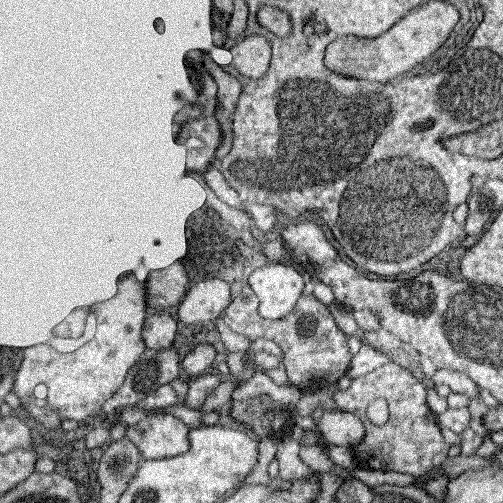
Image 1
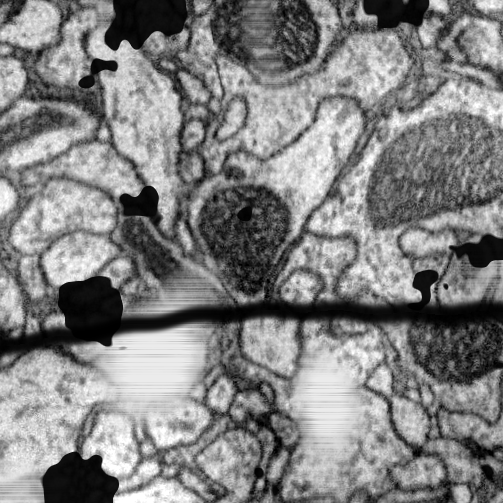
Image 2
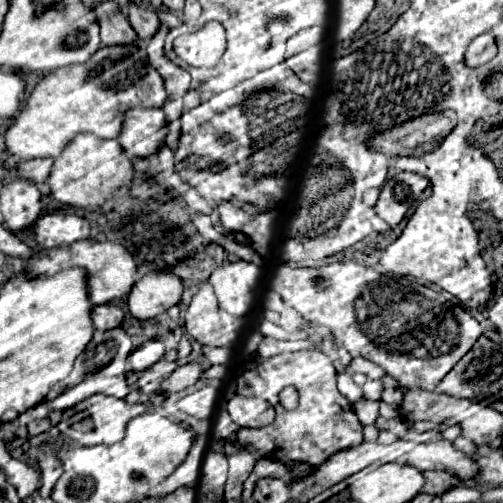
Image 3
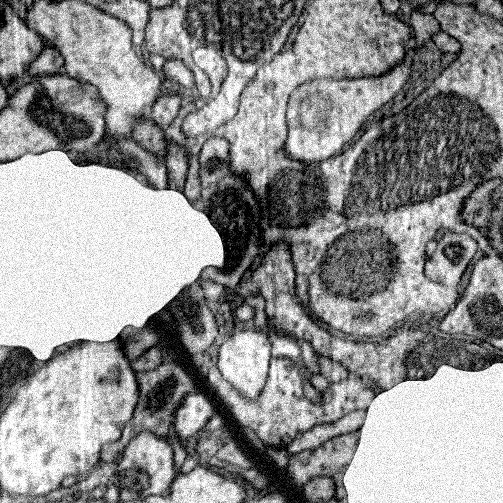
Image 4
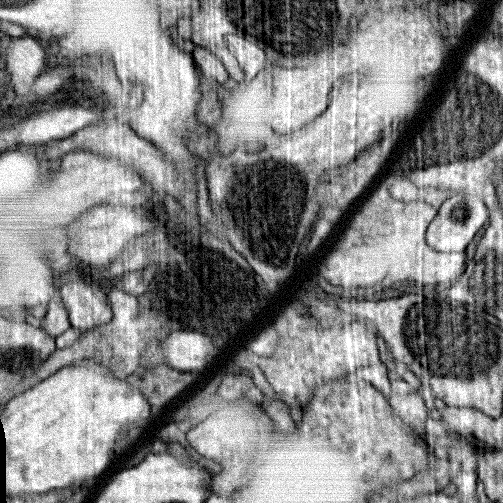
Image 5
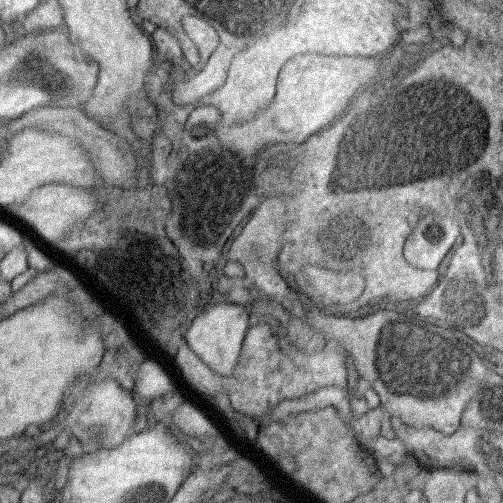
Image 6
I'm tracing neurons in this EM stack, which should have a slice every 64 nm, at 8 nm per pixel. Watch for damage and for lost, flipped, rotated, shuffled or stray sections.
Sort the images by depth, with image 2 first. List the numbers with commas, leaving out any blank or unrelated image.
2, 5, 6, 4, 3, 1

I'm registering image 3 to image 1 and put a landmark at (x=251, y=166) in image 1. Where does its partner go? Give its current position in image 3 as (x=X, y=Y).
(x=209, y=160)

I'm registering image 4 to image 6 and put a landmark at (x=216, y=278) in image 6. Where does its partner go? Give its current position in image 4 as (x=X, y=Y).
(x=240, y=306)

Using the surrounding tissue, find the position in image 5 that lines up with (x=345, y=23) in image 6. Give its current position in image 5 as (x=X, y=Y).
(x=394, y=42)

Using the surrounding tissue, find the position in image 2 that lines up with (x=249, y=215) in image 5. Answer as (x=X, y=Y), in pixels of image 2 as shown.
(x=228, y=242)

